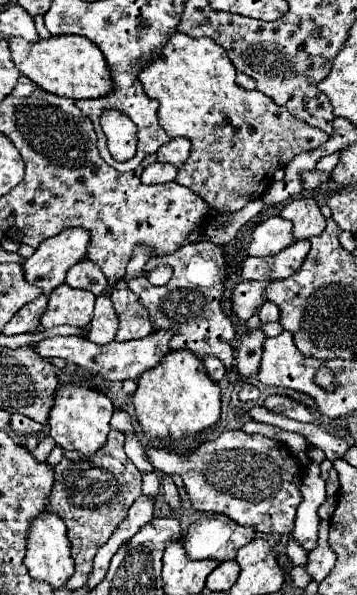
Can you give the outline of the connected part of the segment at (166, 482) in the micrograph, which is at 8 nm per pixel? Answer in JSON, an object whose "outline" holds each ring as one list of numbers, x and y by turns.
{"outline":[[170,475,162,477,162,493,164,493,164,503,170,509,178,509,180,507,180,497,178,497,178,487,174,485,174,481,170,479]]}

